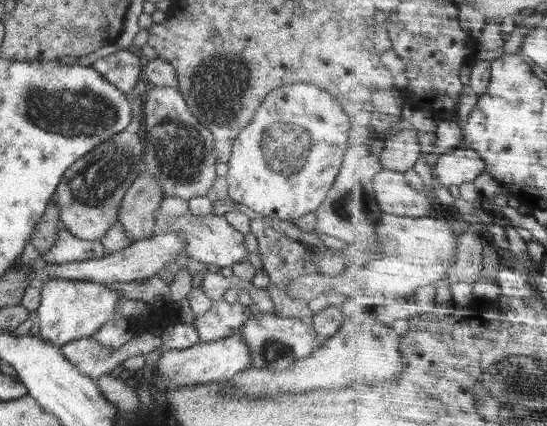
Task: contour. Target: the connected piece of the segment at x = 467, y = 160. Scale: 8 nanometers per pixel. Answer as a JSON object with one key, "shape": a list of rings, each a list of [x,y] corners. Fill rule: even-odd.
{"shape":[[[456,148],[442,155],[433,172],[433,188],[438,185],[464,185],[476,181],[487,171],[487,163],[482,154],[472,148]]]}

